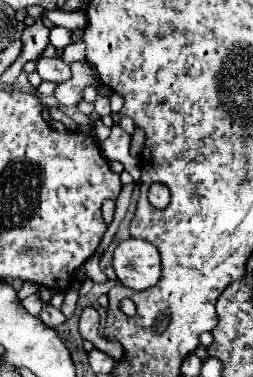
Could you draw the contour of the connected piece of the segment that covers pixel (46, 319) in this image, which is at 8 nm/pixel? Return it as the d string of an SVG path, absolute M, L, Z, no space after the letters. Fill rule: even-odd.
M45 306L45 310L41 310L41 322L45 324L45 326L49 326L49 328L57 328L63 320L65 320L65 316L63 316L63 312L61 310L57 310L57 308L53 308L53 306Z

